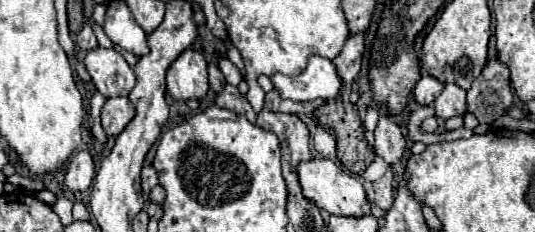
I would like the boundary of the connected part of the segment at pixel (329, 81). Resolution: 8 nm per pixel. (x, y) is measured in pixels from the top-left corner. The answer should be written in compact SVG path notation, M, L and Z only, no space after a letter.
M310 57L308 67L302 75L274 75L274 87L284 99L292 101L312 101L312 99L334 99L340 95L344 81L340 79L336 65L326 57Z

